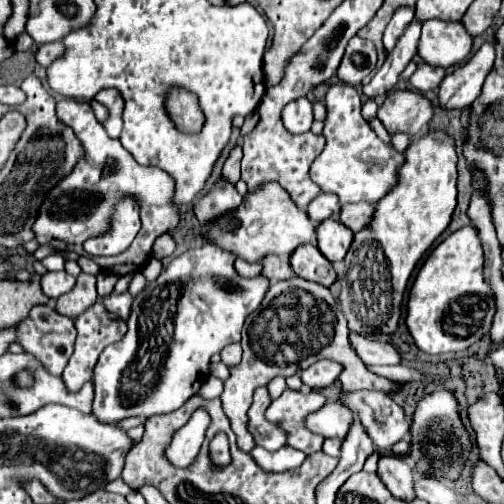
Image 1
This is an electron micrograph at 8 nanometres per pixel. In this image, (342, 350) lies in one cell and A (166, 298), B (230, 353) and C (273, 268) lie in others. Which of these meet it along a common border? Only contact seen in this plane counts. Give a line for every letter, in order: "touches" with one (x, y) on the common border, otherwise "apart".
A: touches (252, 312)
B: touches (241, 356)
C: touches (283, 279)

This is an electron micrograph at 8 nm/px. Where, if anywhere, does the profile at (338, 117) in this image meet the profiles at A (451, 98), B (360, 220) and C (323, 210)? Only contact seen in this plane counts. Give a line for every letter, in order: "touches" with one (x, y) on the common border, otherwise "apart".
A: apart
B: touches (358, 202)
C: touches (335, 194)

